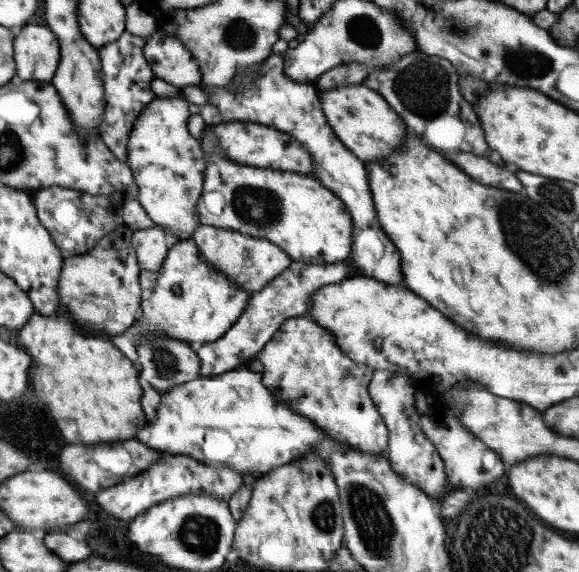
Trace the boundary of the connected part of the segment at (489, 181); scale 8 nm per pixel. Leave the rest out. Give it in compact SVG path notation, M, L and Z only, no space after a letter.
M460 153L452 159L452 163L456 167L460 167L460 171L465 173L472 181L478 181L482 185L500 187L500 189L512 192L519 192L523 188L513 174L513 169L512 171L500 169L500 167L488 163L486 159L472 155L472 153Z

